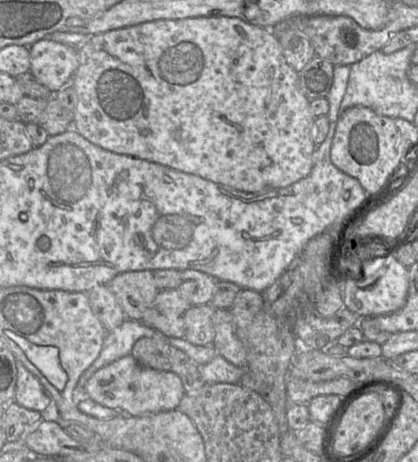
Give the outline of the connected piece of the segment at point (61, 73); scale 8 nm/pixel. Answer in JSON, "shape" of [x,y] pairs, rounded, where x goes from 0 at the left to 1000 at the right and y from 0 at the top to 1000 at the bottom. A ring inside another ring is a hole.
{"shape":[[[124,87],[69,100],[72,156],[124,201],[151,193],[189,145],[184,104]]]}

